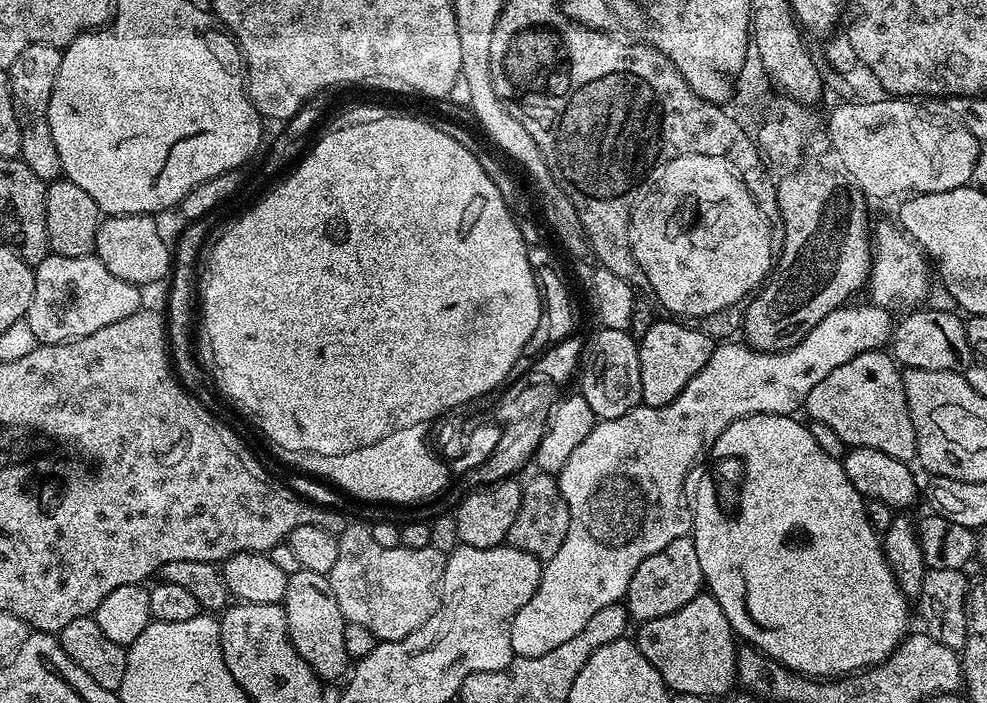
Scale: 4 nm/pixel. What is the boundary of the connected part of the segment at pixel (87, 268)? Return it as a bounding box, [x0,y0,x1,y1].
[26,254,142,344]

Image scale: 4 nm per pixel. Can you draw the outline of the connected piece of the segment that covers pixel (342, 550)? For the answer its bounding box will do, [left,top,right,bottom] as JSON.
[327,523,445,642]

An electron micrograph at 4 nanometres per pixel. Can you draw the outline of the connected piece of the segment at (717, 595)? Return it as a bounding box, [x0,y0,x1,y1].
[690,412,910,678]

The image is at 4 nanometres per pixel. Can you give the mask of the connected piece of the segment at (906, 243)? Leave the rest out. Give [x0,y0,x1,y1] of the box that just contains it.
[866,223,930,314]

